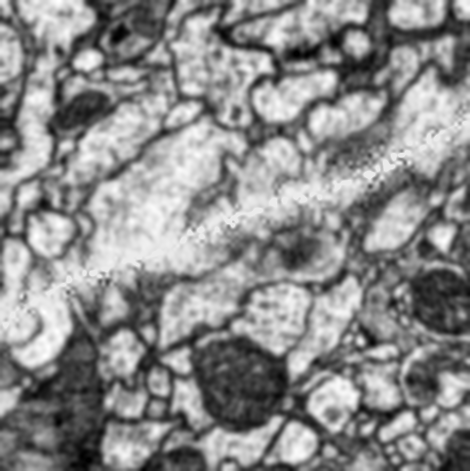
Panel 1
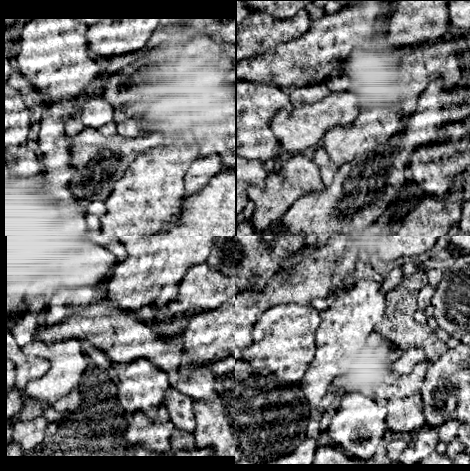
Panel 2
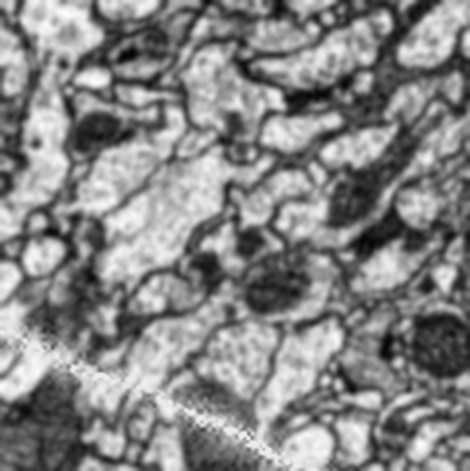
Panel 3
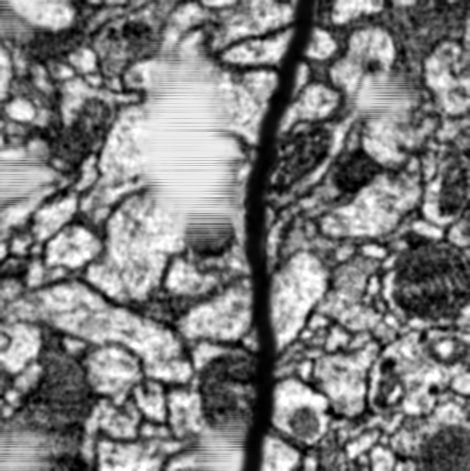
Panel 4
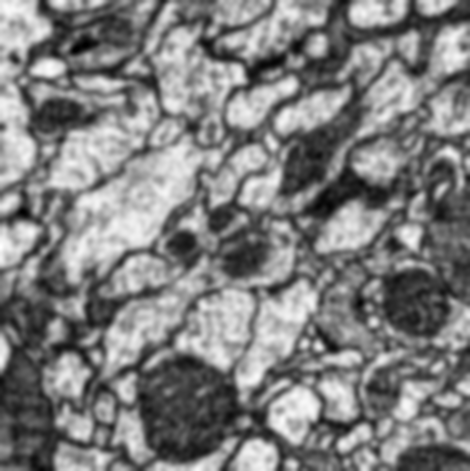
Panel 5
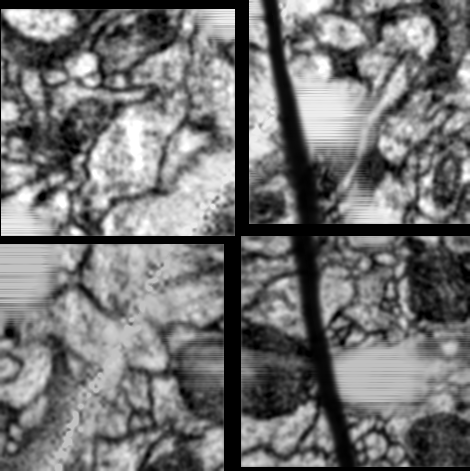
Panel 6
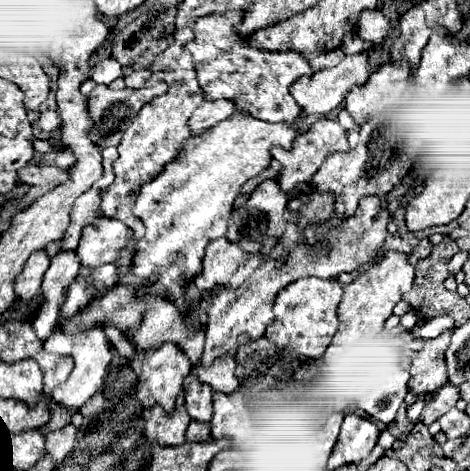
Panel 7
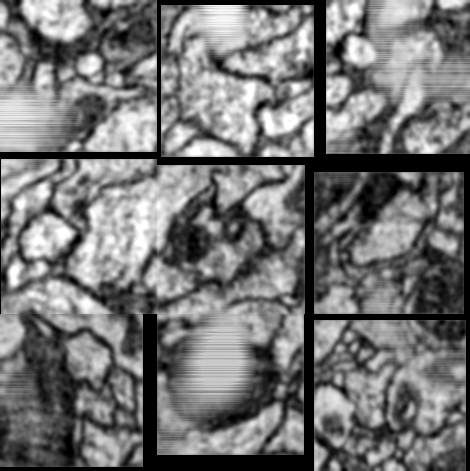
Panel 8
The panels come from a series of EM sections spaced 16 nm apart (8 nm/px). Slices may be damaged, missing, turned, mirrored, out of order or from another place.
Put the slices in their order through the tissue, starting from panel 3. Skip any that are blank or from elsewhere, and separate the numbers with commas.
3, 5, 1, 7, 2, 8, 6, 4

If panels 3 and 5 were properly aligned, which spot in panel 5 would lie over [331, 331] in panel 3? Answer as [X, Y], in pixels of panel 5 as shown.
[304, 294]

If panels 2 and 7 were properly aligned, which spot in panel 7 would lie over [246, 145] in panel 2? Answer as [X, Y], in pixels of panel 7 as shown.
[266, 111]

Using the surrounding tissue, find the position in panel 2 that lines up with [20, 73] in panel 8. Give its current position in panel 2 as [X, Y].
[26, 129]

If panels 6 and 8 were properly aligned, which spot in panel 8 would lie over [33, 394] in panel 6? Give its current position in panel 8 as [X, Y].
[10, 348]

